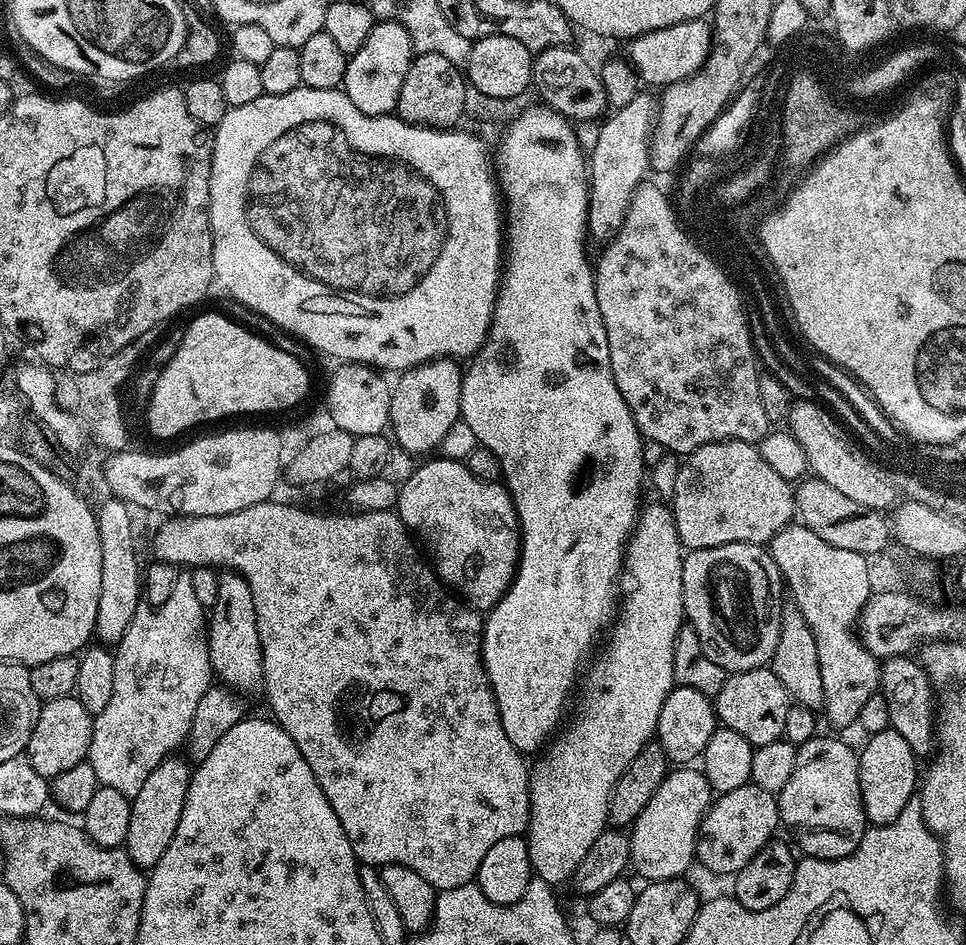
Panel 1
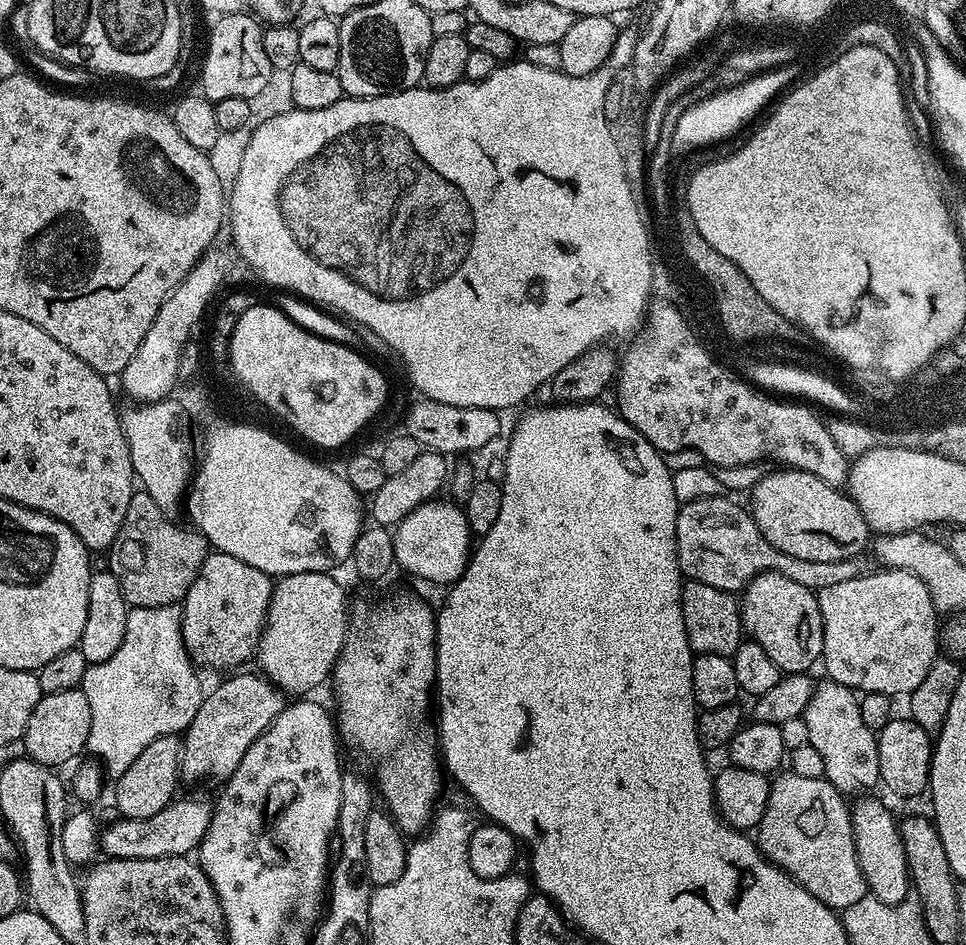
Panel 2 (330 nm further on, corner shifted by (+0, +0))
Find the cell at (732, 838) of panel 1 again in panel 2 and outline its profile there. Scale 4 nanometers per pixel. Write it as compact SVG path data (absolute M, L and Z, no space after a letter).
M790 770L785 776L777 775L771 781L766 802L766 814L762 814L760 823L754 832L754 839L760 846L761 854L771 864L777 864L782 871L790 874L818 902L829 906L847 906L854 902L862 902L862 898L869 895L866 878L860 869L854 830L852 829L852 813L845 793L838 791L824 778L802 778Z

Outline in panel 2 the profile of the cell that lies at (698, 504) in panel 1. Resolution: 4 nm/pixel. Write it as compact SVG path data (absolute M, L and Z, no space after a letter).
M785 467L784 472L772 472L764 476L756 484L752 492L752 504L750 511L756 520L758 530L782 554L790 554L794 558L806 558L806 562L838 562L839 560L851 560L859 557L860 551L870 544L870 529L866 518L858 510L852 497L841 489L822 482L809 472L803 472L797 468Z

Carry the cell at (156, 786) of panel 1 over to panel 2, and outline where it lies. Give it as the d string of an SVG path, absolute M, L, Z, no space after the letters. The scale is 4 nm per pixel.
M243 672L229 675L232 676L229 680L222 681L213 692L209 691L198 706L198 714L194 714L194 722L182 733L180 775L185 781L212 776L215 772L220 778L232 776L246 750L250 750L252 743L286 707L285 693L263 674Z

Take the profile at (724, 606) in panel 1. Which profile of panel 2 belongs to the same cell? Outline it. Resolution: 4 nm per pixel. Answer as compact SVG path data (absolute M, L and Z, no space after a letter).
M764 572L749 582L748 587L743 589L742 599L739 601L740 623L744 625L747 639L754 641L762 650L766 650L770 662L780 668L784 674L804 674L808 668L817 667L818 661L824 654L824 631L822 630L822 614L817 593L794 578L786 578L781 572Z

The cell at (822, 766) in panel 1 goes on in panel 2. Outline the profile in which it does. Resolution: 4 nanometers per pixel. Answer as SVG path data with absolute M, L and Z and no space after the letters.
M872 794L859 797L857 804L851 805L852 829L856 853L862 874L866 878L869 893L887 904L902 904L909 899L912 879L908 876L908 863L900 837L897 817L888 813L888 808Z

